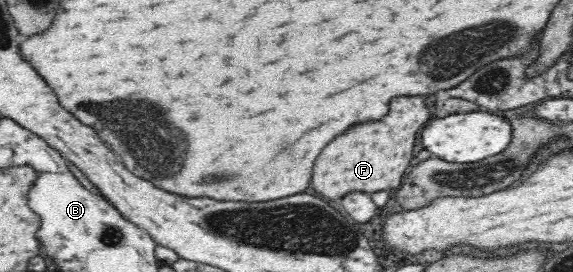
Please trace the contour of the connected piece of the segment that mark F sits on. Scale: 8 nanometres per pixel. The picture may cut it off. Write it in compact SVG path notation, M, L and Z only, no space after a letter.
M394 97L386 117L378 121L366 121L350 127L342 137L336 137L320 153L314 165L312 189L323 199L338 202L352 191L374 193L395 191L402 185L402 177L410 167L414 155L414 143L418 131L430 119L424 97Z

